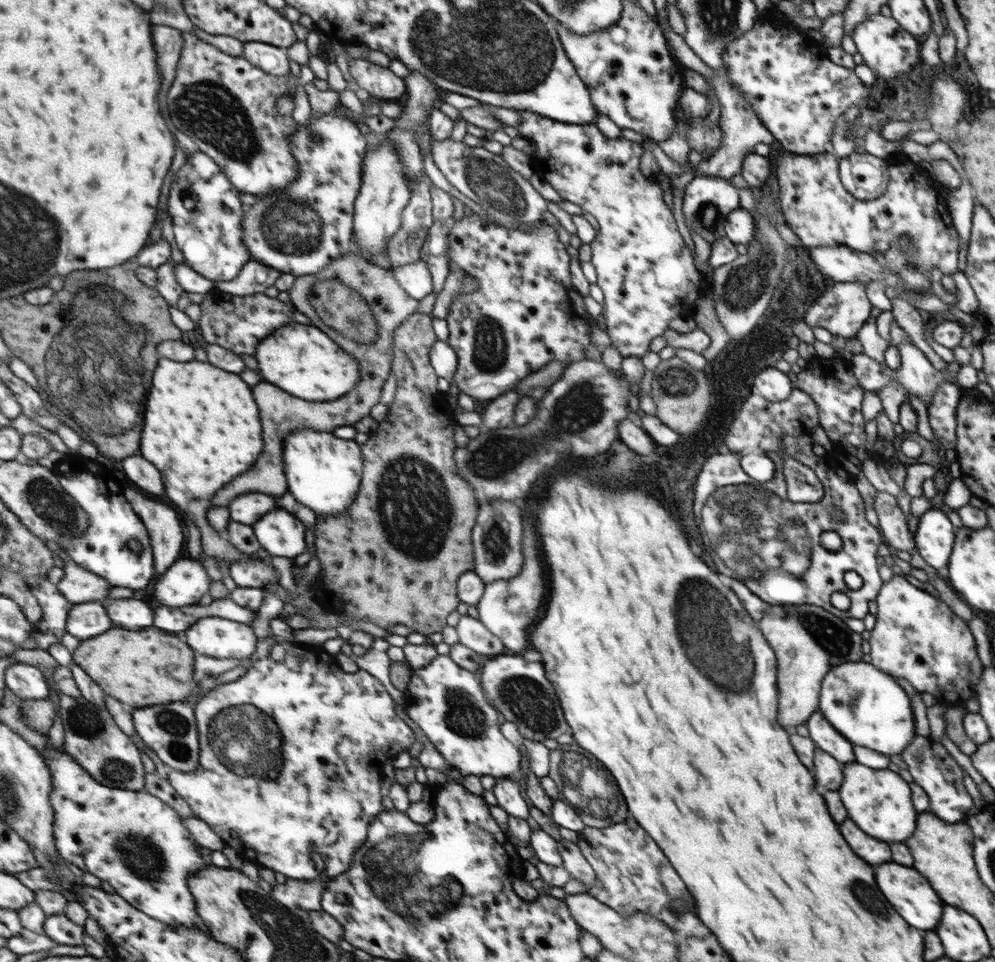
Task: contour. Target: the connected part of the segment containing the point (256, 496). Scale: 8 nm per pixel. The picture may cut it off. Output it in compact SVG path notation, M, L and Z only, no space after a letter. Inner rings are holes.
M251 492L251 494L239 496L229 506L231 518L235 522L241 522L241 524L255 524L257 520L261 520L261 516L269 514L269 510L277 510L279 508L277 500L278 498L261 494L261 492Z

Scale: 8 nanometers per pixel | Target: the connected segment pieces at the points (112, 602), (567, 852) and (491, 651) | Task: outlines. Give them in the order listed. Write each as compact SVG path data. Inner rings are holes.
M105 597L103 604L109 604L109 616L113 616L115 626L119 628L147 628L153 626L153 608L143 602L143 600L135 600L135 598L109 598Z
M560 839L557 842L557 852L561 854L562 867L567 871L569 879L579 881L587 888L591 887L595 879L595 873L581 854L579 847L573 842Z
M469 614L460 616L455 627L458 643L482 655L484 658L506 653L503 642Z

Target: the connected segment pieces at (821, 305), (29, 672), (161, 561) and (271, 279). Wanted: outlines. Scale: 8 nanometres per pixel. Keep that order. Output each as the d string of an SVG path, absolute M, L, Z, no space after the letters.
M833 282L833 285L821 290L821 295L817 299L810 300L803 321L809 328L816 326L826 334L847 341L851 337L856 337L857 331L870 316L871 308L863 283Z
M12 660L6 670L6 686L20 699L45 700L49 698L49 684L43 672L29 664Z
M128 485L123 489L123 496L125 496L127 502L133 506L133 510L137 512L137 516L143 519L143 524L145 524L147 532L150 532L153 552L156 556L156 569L159 570L159 574L163 574L163 572L181 556L183 544L186 544L187 541L185 540L183 522L179 520L179 518L181 518L180 511L177 510L177 508L173 508L171 504L167 504L165 500L160 500L157 496L151 499L142 496Z
M252 259L245 269L241 269L240 276L233 281L217 283L217 291L239 297L264 293L267 288L275 287L281 273L277 269L263 264L259 259Z

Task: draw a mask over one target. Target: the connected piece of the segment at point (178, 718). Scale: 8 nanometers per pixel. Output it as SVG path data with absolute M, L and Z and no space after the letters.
M188 701L135 710L135 730L168 770L194 772L200 766L200 732L196 708Z

